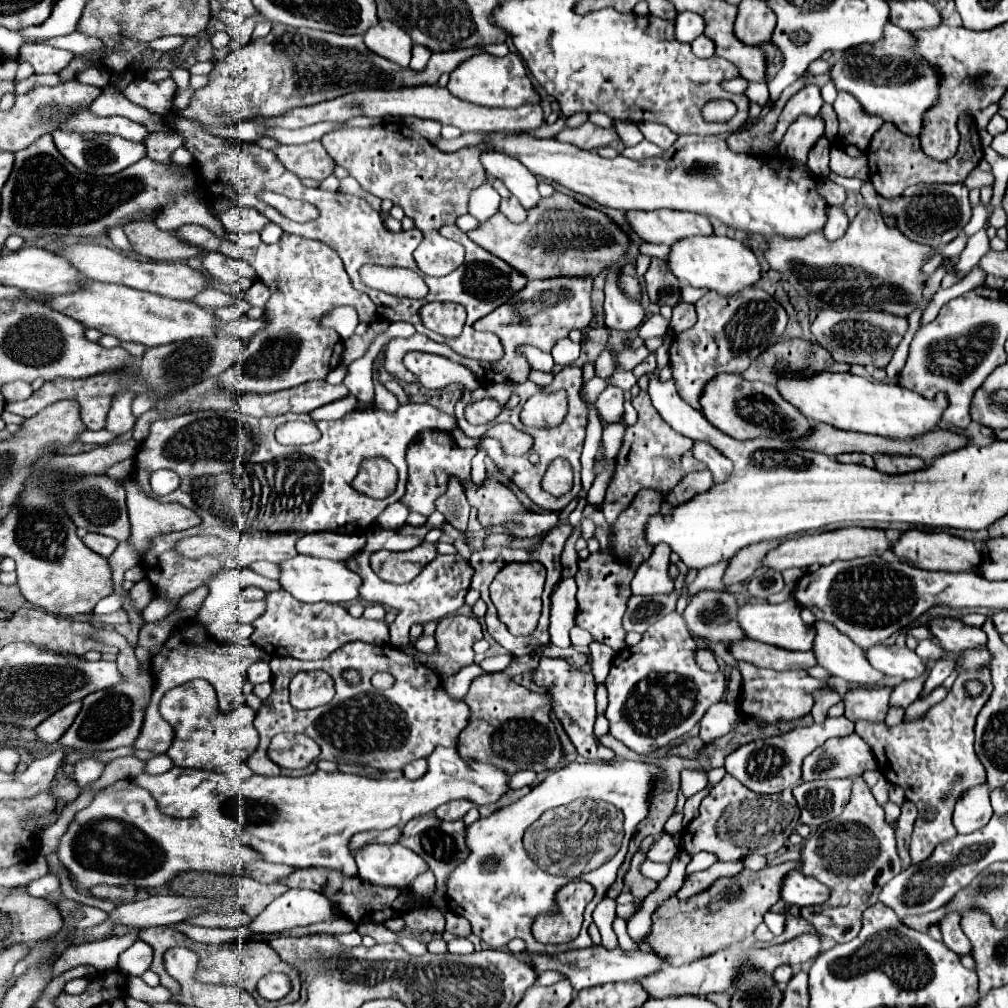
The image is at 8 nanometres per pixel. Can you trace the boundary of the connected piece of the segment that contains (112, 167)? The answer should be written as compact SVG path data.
M57 129L53 131L53 139L55 145L59 149L59 153L73 163L77 169L89 173L89 175L115 175L123 169L127 169L129 165L137 163L141 157L147 155L145 145L143 143L135 143L135 141L127 141L119 135L99 135L99 133L77 133L77 131L63 131Z

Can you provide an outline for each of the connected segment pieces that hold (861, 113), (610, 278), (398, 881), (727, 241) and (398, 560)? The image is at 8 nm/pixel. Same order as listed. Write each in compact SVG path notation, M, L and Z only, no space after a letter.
M839 91L833 107L839 117L839 135L837 135L839 143L841 145L855 145L861 151L865 151L869 147L873 133L879 131L885 121L881 117L869 115L861 107L861 103L845 91Z
M613 269L607 273L607 285L605 285L605 325L609 329L621 329L621 331L633 331L637 329L643 319L645 319L645 311L643 307L625 297L619 287L617 287L617 279L619 279L621 271Z
M365 845L355 853L359 877L379 887L411 887L413 879L425 873L427 863L403 845Z
M719 235L687 237L685 241L677 241L677 245L671 247L667 265L673 271L673 275L679 277L681 281L687 281L693 287L705 287L717 291L725 297L755 285L763 277L761 263L757 261L757 255L753 253L751 247L743 245L737 239L719 237Z
M423 541L409 551L377 551L371 557L371 569L389 583L407 583L417 577L417 573L433 561L437 549L433 543Z

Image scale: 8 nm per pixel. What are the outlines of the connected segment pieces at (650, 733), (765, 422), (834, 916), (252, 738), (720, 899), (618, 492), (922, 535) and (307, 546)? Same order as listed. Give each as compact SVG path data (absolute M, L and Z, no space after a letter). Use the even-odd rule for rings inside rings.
M673 611L671 615L665 617L665 621L659 621L657 625L649 627L637 645L625 647L615 655L609 677L605 681L609 693L609 707L605 715L609 719L609 733L615 739L619 739L637 753L651 753L657 747L669 745L675 737L687 735L701 721L705 711L723 699L725 693L723 673L703 671L695 661L697 649L699 647L691 637L689 629L685 627L685 621L681 621L681 615Z
M721 375L709 381L705 393L701 397L703 415L711 425L731 435L733 439L757 439L769 437L779 441L797 441L811 433L811 421L789 401L781 397L775 385L767 385L761 381L745 381L741 375Z
M861 775L853 779L851 799L843 813L811 831L811 835L805 839L801 861L801 871L805 875L813 875L833 889L833 895L829 901L825 901L825 905L803 907L801 915L809 917L809 921L815 925L815 931L829 941L847 943L857 937L861 929L861 913L877 903L881 887L901 871L901 859L895 847L895 831L885 821L883 807L875 801Z
M195 679L165 693L161 699L161 715L175 729L175 739L167 749L167 755L177 767L219 771L231 761L247 761L259 745L259 733L253 727L255 711L249 705L243 705L231 713L221 713L213 687L203 679Z
M801 861L783 863L777 867L765 867L759 873L745 869L737 877L717 879L707 891L691 897L689 901L679 901L677 897L667 899L653 911L653 931L647 937L651 949L663 953L667 963L685 965L701 957L713 955L731 943L743 941L753 935L757 925L763 921L765 911L769 911L781 897L781 881L793 869L799 869Z
M639 393L633 399L633 407L637 409L639 419L635 425L629 425L625 431L621 449L615 457L615 473L607 487L607 497L605 497L605 503L601 509L605 515L605 521L609 525L613 525L617 521L617 517L621 515L621 511L625 511L631 505L637 491L641 491L645 487L669 491L669 487L677 485L677 481L681 481L679 459L683 453L693 449L693 439L671 429L671 425L663 421L663 417L657 413L657 409L653 409L653 403L647 393Z
M909 529L901 535L901 541L893 545L893 551L907 563L927 569L927 571L975 571L983 563L983 553L975 547L973 541L961 539L943 531L923 531Z
M311 533L297 541L297 551L313 557L325 557L331 561L349 561L365 547L365 533Z

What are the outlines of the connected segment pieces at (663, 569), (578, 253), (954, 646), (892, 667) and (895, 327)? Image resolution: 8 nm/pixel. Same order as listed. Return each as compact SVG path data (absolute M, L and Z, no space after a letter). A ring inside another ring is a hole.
M657 543L653 553L643 565L637 569L631 581L633 595L647 596L652 593L671 593L674 581L669 581L669 555L671 549L665 543Z
M555 191L547 199L539 199L535 207L527 211L527 219L513 225L503 213L493 215L477 229L467 233L471 241L489 249L493 255L509 261L529 279L553 279L553 277L597 277L603 269L619 265L625 259L629 237L611 221L603 211L581 205L575 197Z
M937 617L929 621L929 631L949 653L957 653L957 649L973 649L973 645L985 645L985 631L979 627L969 627L959 619Z
M873 645L867 649L869 663L879 669L885 675L897 675L899 679L917 679L925 673L927 665L921 657L917 657L915 651L907 647L885 647L885 645Z
M825 309L811 323L811 333L825 349L829 349L833 353L835 361L873 365L873 367L885 367L891 361L891 355L893 355L895 347L901 343L905 331L907 331L907 319L893 317L893 315L881 313L881 311L865 311L865 313L845 311L845 313L841 313L841 311Z

